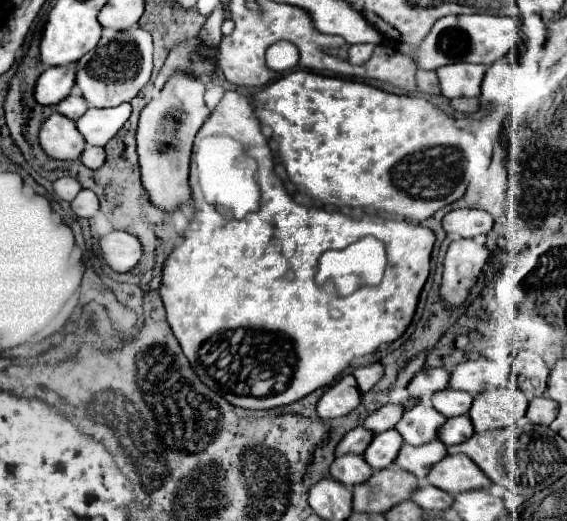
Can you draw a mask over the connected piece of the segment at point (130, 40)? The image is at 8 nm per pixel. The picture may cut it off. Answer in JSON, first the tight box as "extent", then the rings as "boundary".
{"extent":[77,25,153,107],"boundary":[[[133,25],[127,31],[105,29],[101,41],[81,61],[77,71],[77,85],[91,107],[115,107],[131,101],[151,77],[153,41],[151,33]]]}

